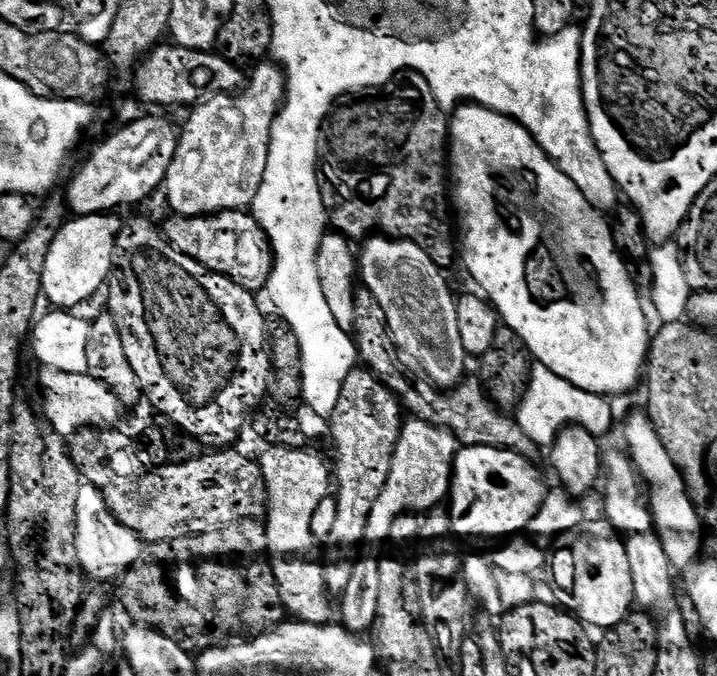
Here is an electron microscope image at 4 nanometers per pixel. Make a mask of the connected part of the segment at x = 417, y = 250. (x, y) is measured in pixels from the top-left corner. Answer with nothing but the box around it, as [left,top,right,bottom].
[358,234,470,390]

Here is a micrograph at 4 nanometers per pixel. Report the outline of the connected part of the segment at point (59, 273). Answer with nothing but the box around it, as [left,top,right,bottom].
[43,212,123,310]

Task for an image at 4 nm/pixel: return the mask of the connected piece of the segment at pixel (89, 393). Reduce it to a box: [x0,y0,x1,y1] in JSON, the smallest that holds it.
[40,367,122,438]

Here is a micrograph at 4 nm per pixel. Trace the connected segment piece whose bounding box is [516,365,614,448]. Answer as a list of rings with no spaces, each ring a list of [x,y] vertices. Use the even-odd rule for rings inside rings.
[[[535,365],[531,385],[516,410],[516,417],[522,430],[525,430],[537,447],[548,448],[555,443],[556,437],[564,428],[571,424],[587,429],[592,436],[605,438],[614,424],[614,410],[611,404],[613,403],[607,397],[582,390],[568,380],[559,378],[548,367]]]

